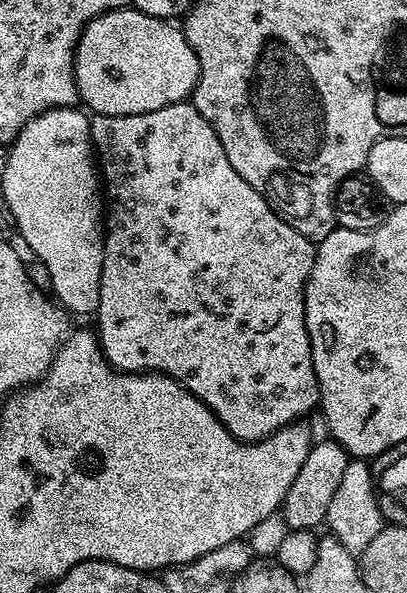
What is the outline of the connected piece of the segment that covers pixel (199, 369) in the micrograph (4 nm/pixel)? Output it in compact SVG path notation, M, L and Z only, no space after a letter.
M184 101L153 109L153 113L136 115L90 116L91 146L95 148L101 183L105 188L105 234L103 237L103 268L101 269L101 301L97 312L97 334L103 346L103 356L111 366L128 373L158 373L177 380L191 391L219 418L221 425L241 442L256 443L282 427L310 416L319 407L319 386L313 369L309 333L305 325L303 289L313 269L316 244L293 229L267 203L267 199L225 157L217 133L197 113L194 102Z

